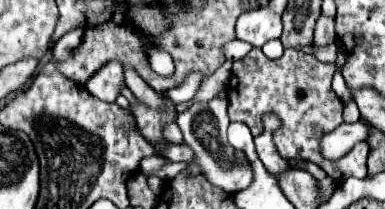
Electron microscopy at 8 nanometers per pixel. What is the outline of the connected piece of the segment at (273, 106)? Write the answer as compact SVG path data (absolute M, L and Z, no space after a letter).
M254 47L242 61L236 61L232 65L232 77L226 91L230 101L228 107L230 121L246 123L252 135L256 137L262 133L262 115L266 111L274 111L282 119L282 127L274 133L272 141L284 159L312 161L320 165L336 183L342 183L348 177L364 179L368 155L366 141L356 143L354 149L338 161L328 161L320 153L320 137L342 123L344 105L330 87L334 71L336 71L334 63L322 63L310 53L286 49L280 59L268 59L262 53L262 49Z

